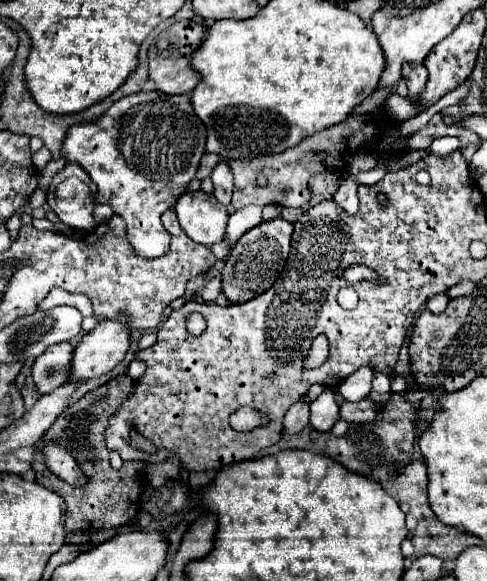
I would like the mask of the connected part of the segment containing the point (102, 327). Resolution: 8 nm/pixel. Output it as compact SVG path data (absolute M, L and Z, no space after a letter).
M100 320L92 332L88 332L76 346L76 352L74 352L74 360L72 360L72 372L70 376L76 376L76 378L82 378L82 380L90 380L90 378L98 378L106 372L110 372L112 368L116 368L128 348L130 348L130 330L132 326L126 322L126 320Z

